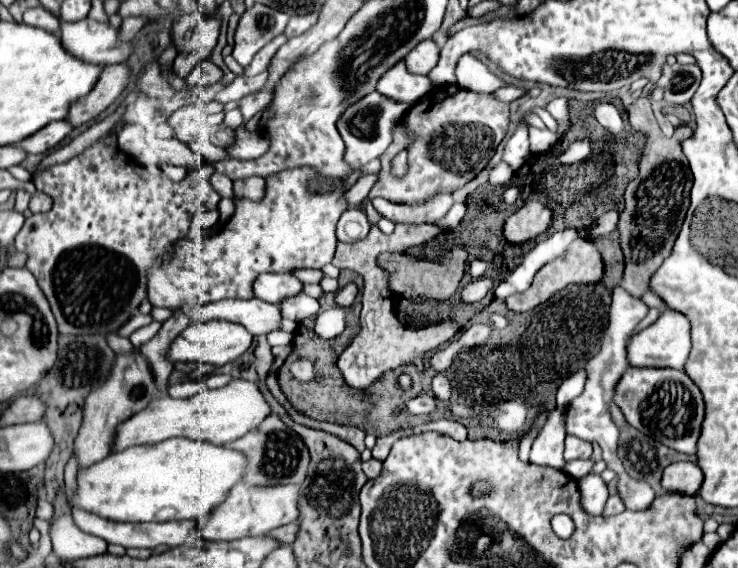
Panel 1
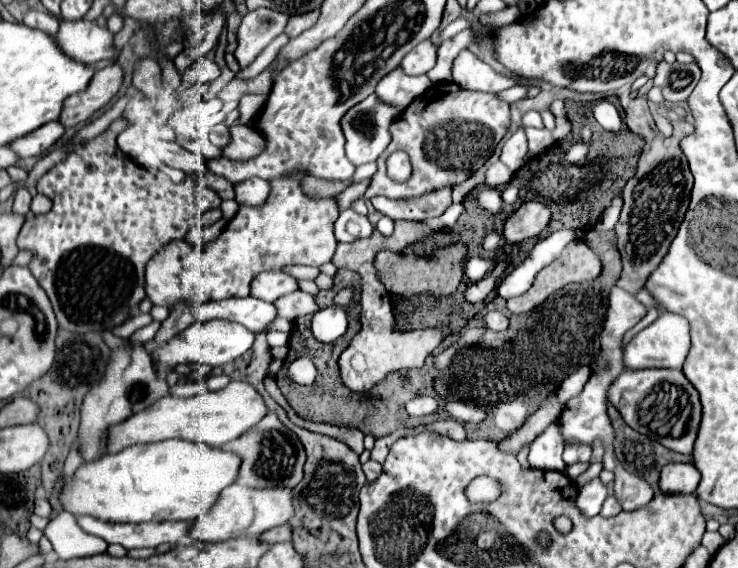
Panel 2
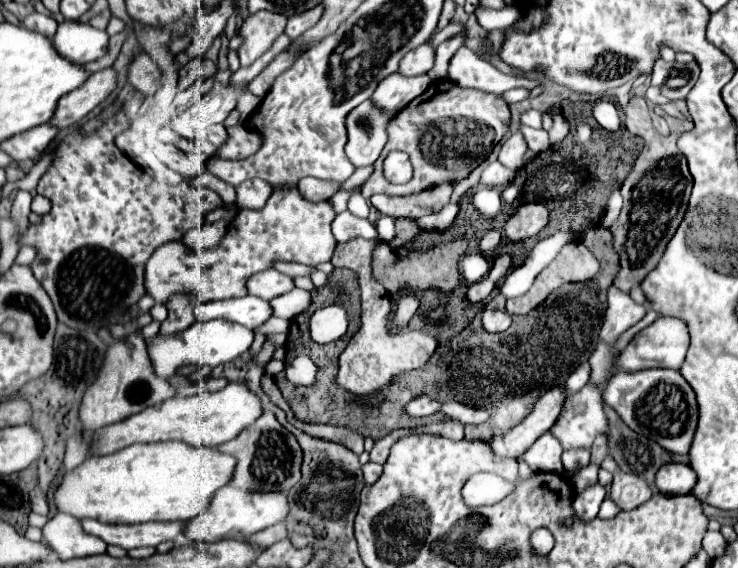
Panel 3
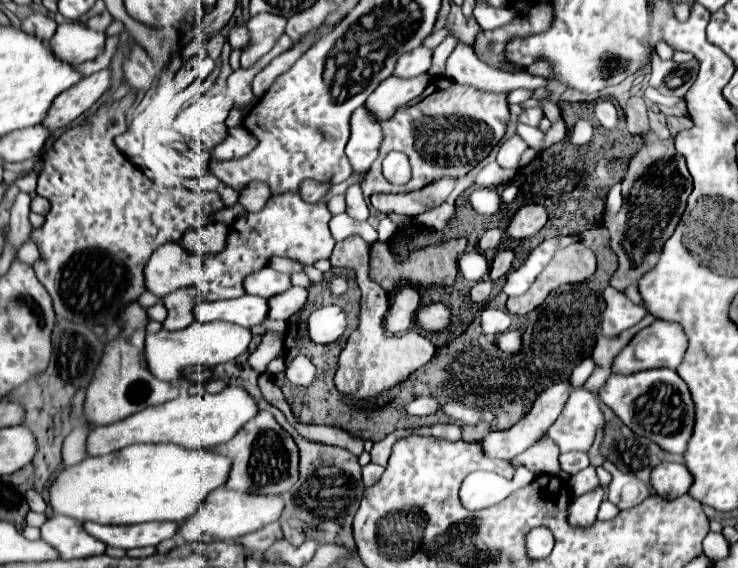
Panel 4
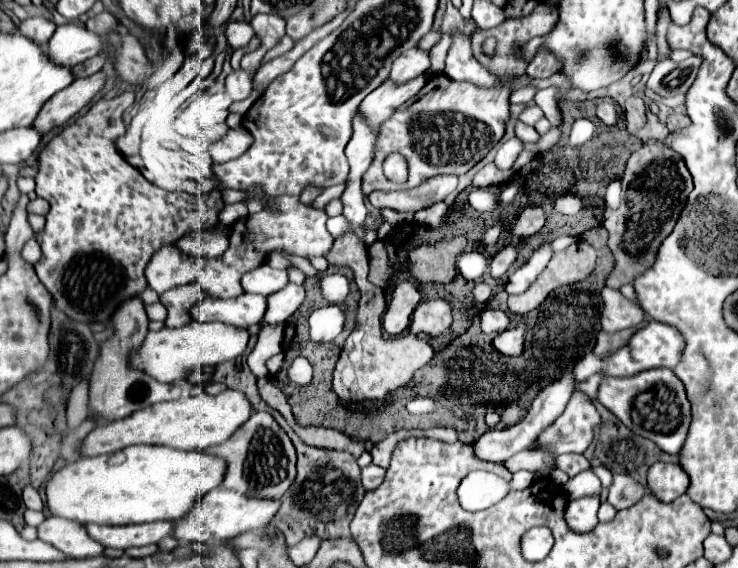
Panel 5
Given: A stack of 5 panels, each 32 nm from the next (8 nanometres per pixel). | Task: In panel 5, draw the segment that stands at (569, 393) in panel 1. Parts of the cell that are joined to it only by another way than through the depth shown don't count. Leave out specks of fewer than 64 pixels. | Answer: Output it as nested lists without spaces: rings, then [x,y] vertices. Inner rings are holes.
[[[650,320],[646,326],[636,330],[632,334],[632,338],[622,348],[618,348],[610,356],[596,356],[594,352],[584,354],[584,358],[578,360],[578,364],[574,368],[574,376],[576,376],[576,382],[582,382],[588,376],[592,376],[594,372],[604,372],[604,376],[622,376],[622,378],[626,378],[626,376],[634,376],[634,374],[650,370],[650,368],[660,368],[660,366],[674,368],[680,362],[682,350],[684,350],[684,340],[682,340],[682,336],[676,328],[672,328],[668,324],[662,324],[662,322]]]

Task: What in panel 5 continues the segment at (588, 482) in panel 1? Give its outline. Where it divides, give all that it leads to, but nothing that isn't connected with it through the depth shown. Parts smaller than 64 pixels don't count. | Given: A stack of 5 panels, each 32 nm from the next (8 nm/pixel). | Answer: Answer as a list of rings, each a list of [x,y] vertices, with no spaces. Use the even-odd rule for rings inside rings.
[[[586,496],[580,500],[568,502],[566,512],[564,512],[568,528],[578,534],[592,532],[592,528],[596,528],[596,524],[598,524],[598,518],[596,518],[598,506],[600,506],[600,498],[596,498],[596,496]]]

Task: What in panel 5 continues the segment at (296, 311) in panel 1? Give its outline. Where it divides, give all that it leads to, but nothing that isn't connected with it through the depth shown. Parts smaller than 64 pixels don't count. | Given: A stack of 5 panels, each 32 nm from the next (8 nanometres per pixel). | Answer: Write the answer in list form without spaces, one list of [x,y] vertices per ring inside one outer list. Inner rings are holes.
[[[288,284],[288,288],[272,294],[266,298],[266,314],[264,320],[266,322],[286,322],[296,310],[298,306],[304,302],[304,288],[298,284]]]

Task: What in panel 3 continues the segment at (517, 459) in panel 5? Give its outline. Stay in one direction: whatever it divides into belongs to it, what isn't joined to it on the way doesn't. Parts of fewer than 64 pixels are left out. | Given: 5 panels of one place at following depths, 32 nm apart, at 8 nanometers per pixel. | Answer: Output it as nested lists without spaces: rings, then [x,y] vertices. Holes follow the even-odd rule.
[[[546,432],[520,458],[530,466],[532,472],[544,470],[544,472],[562,474],[564,468],[562,468],[562,462],[560,462],[560,454],[562,454],[560,442],[550,432]]]

